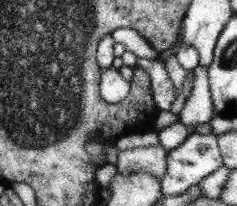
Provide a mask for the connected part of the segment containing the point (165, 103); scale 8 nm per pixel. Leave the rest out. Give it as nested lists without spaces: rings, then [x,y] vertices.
[[[137,57],[135,61],[137,67],[141,67],[145,71],[150,80],[150,91],[155,108],[160,111],[168,111],[173,103],[174,90],[169,76],[165,71],[163,61],[156,59],[143,59]]]

